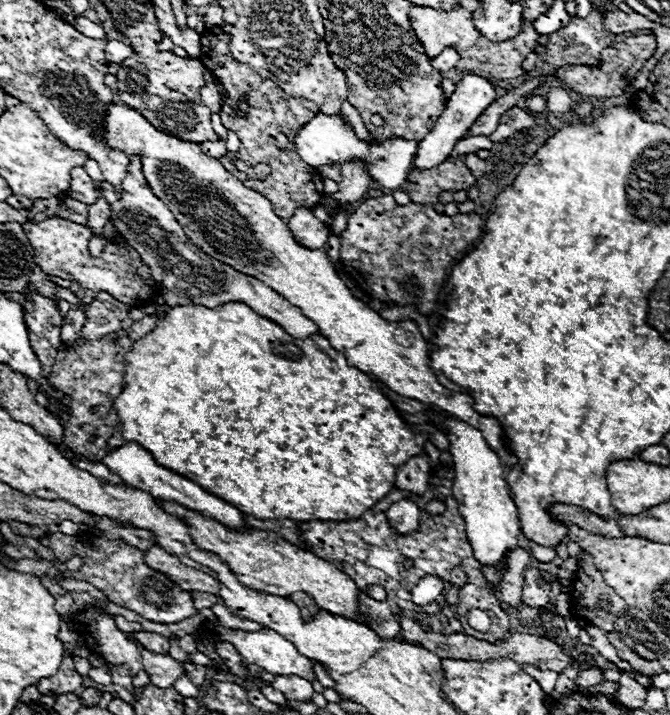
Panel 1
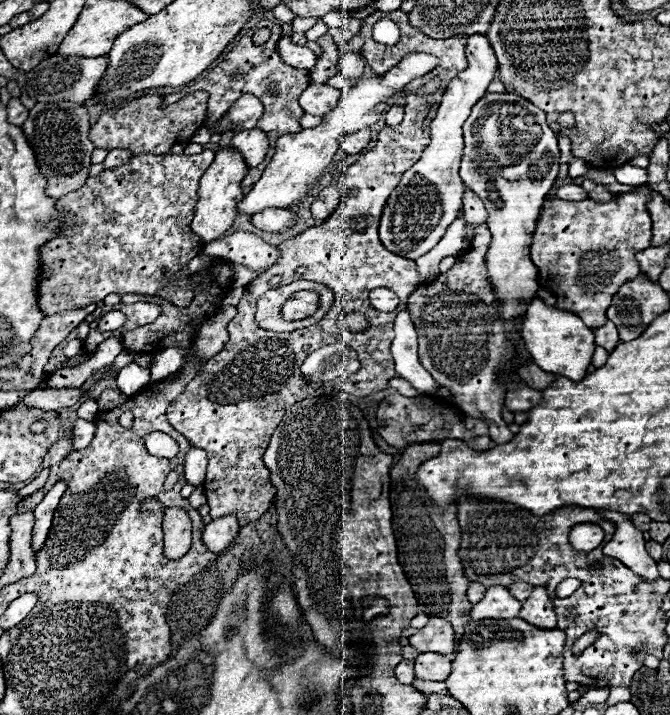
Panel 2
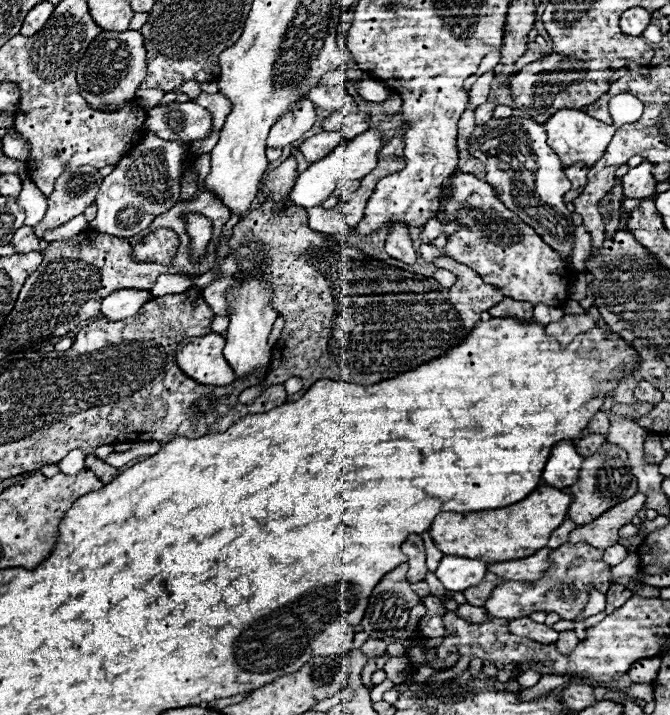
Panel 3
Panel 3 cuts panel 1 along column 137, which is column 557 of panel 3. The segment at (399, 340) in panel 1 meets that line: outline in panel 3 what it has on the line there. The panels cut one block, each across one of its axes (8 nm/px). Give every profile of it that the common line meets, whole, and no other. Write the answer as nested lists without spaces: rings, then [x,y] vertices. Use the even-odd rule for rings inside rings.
[[[574,108],[558,110],[544,122],[544,128],[548,132],[548,146],[558,154],[558,158],[564,166],[570,166],[574,162],[584,162],[586,166],[592,166],[596,160],[600,160],[600,156],[604,154],[608,142],[612,140],[612,134],[614,134],[614,126],[608,126],[608,124],[592,118],[584,110],[574,110]]]

